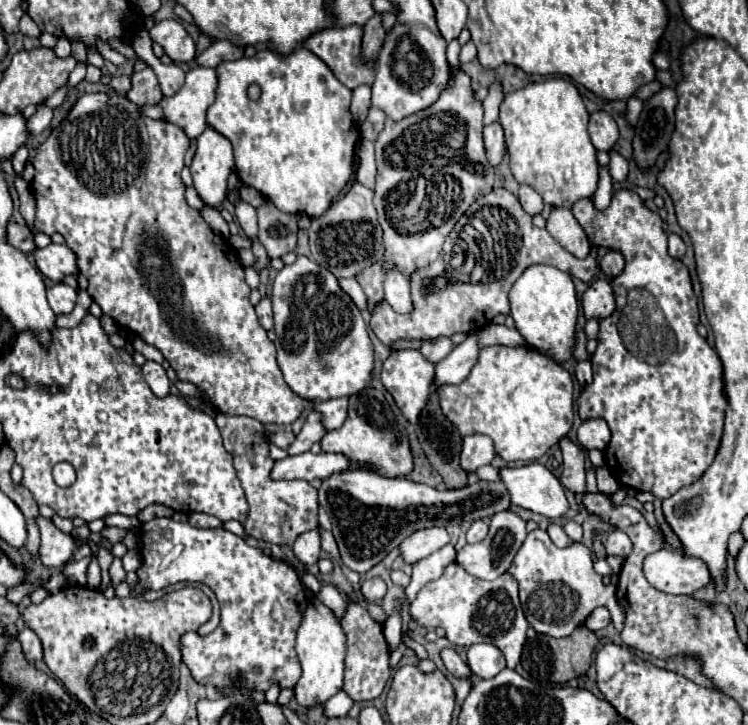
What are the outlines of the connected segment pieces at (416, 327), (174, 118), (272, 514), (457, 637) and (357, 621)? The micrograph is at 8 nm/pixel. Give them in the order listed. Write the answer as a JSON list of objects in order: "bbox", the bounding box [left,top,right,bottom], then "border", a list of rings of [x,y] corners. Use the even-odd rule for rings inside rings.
[{"bbox":[371,187,597,347],"border":[[[497,187],[485,197],[477,199],[457,221],[457,225],[451,229],[449,237],[443,243],[443,249],[431,265],[425,269],[417,269],[413,277],[409,277],[411,283],[411,297],[413,297],[413,313],[401,315],[391,309],[387,301],[381,301],[377,309],[371,311],[371,329],[377,335],[377,339],[391,347],[397,339],[437,339],[437,337],[451,337],[453,333],[469,333],[479,331],[497,313],[507,315],[509,313],[509,291],[517,277],[531,265],[547,263],[551,267],[557,267],[571,277],[577,277],[581,281],[591,281],[597,273],[597,245],[592,245],[589,255],[585,259],[577,259],[571,253],[567,253],[551,235],[547,229],[539,229],[533,225],[531,215],[527,215],[519,203],[519,199],[507,191],[505,187]],[[481,213],[489,213],[489,233],[485,233],[485,241],[481,241],[481,257],[477,257],[477,273],[489,273],[489,277],[477,277],[477,281],[465,281],[453,265],[461,259],[461,255],[453,253],[453,245],[457,245],[457,237],[461,237],[461,229],[473,221],[473,217],[481,217]]]},{"bbox":[159,67,217,139],"border":[[[197,67],[187,73],[183,87],[173,97],[159,103],[169,123],[179,125],[189,139],[195,139],[207,127],[205,113],[217,91],[217,69]]]},{"bbox":[215,415,317,545],"border":[[[215,415],[215,423],[221,431],[225,449],[233,455],[235,471],[249,501],[249,517],[243,523],[247,533],[259,541],[275,545],[293,545],[297,535],[317,527],[317,489],[301,479],[271,479],[273,459],[269,455],[269,439],[265,425],[253,417],[229,417]]]},{"bbox":[409,563,527,669],"border":[[[451,563],[439,579],[427,583],[419,591],[417,599],[409,605],[409,613],[413,621],[425,629],[443,627],[447,633],[445,637],[453,645],[469,647],[475,643],[491,643],[503,651],[507,667],[513,669],[519,663],[525,645],[527,619],[519,603],[517,581],[511,573],[503,573],[493,581],[483,581],[465,573],[461,565]]]},{"bbox":[341,603,391,701],"border":[[[349,603],[345,617],[341,619],[341,627],[347,635],[347,655],[345,655],[345,685],[343,691],[349,693],[353,701],[369,701],[371,697],[379,697],[387,685],[391,675],[389,671],[389,649],[381,631],[381,623],[373,621],[369,613],[357,605]]]}]

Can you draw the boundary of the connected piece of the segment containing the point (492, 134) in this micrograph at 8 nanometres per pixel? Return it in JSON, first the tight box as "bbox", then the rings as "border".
{"bbox":[483,121,505,165],"border":[[[495,121],[491,125],[487,125],[483,129],[483,139],[485,139],[485,149],[487,149],[487,157],[493,165],[497,165],[503,159],[505,153],[505,139],[503,139],[503,129],[501,125]]]}

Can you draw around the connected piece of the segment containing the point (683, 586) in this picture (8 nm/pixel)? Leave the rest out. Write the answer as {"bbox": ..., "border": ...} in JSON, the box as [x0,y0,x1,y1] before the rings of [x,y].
{"bbox":[643,549,711,595],"border":[[[659,549],[645,557],[643,573],[655,589],[673,595],[689,595],[711,581],[703,561],[669,549]]]}

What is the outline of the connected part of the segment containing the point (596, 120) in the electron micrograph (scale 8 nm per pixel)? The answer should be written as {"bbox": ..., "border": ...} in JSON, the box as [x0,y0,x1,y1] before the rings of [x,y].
{"bbox":[589,111,619,151],"border":[[[605,111],[593,113],[589,119],[589,137],[597,151],[611,151],[615,141],[619,139],[617,123]]]}

